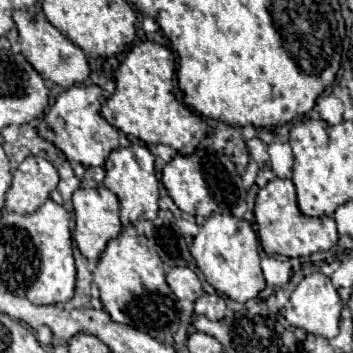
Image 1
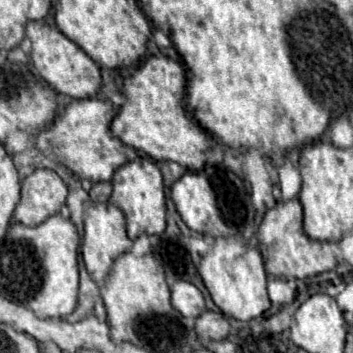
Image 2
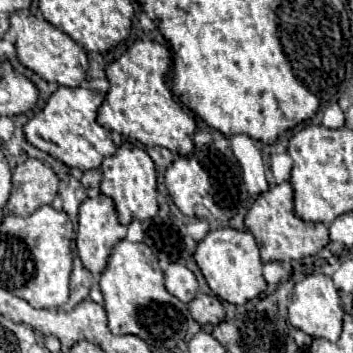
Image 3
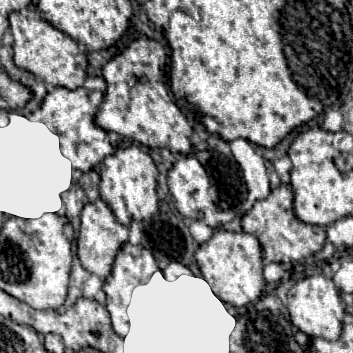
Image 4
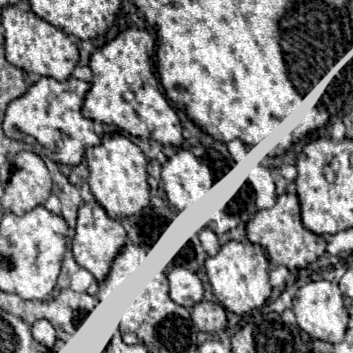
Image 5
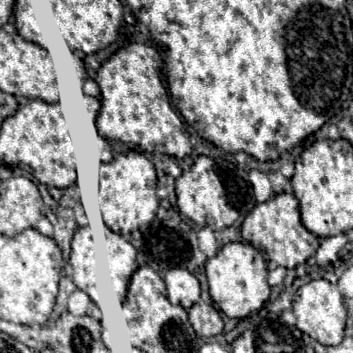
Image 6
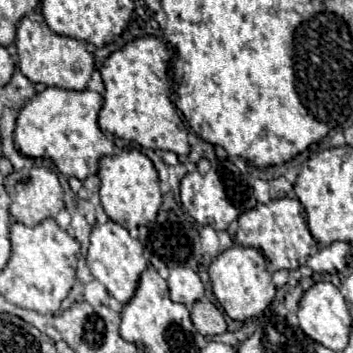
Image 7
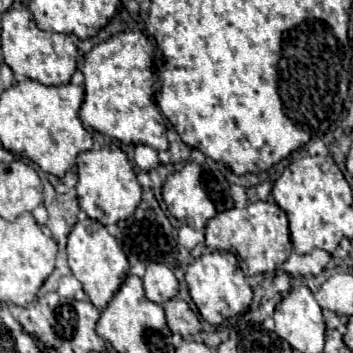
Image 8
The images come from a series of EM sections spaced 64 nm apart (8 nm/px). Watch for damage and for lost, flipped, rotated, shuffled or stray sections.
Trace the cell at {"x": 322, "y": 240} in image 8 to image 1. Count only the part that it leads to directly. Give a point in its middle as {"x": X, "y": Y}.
{"x": 327, "y": 174}

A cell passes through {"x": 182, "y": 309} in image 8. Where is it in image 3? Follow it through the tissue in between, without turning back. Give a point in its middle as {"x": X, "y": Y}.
{"x": 207, "y": 310}

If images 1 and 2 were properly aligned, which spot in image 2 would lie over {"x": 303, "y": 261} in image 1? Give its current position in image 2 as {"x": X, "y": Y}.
{"x": 308, "y": 281}

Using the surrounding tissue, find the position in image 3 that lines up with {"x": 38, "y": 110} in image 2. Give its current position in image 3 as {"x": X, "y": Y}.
{"x": 27, "y": 99}

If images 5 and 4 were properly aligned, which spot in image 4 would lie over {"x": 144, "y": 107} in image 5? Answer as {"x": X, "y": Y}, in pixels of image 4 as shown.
{"x": 154, "y": 116}

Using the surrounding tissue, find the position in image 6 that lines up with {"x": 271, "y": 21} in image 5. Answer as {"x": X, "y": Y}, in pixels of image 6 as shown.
{"x": 275, "y": 27}

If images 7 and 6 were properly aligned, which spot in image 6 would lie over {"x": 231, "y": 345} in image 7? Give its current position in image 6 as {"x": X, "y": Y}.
{"x": 228, "y": 347}

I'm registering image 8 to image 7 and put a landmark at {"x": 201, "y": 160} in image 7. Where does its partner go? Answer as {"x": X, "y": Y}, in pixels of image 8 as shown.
{"x": 181, "y": 158}

